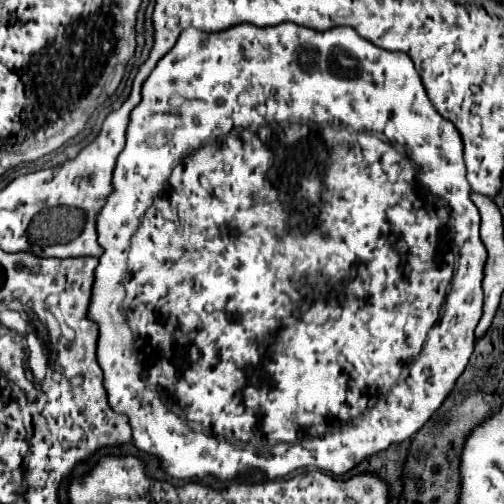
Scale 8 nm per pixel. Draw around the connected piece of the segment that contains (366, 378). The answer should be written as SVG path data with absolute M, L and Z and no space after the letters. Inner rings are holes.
M282 23L282 25L276 25L276 27L254 27L254 25L236 25L236 27L230 27L230 29L226 29L226 31L220 31L220 33L204 33L204 31L198 31L198 29L186 29L186 31L184 31L184 33L182 33L182 35L180 35L180 39L178 39L178 43L176 43L176 45L174 45L174 47L172 47L172 49L170 49L170 51L168 51L168 53L166 53L166 55L164 55L164 57L162 57L162 59L160 59L160 61L158 61L158 65L156 65L156 69L154 69L154 71L152 71L152 73L150 73L150 77L148 77L148 79L146 79L146 83L144 83L144 87L142 87L142 101L140 101L140 105L138 105L138 107L136 107L136 109L134 109L134 111L132 111L132 115L130 115L130 127L128 127L128 133L126 133L126 147L124 147L124 151L122 151L122 153L120 153L120 157L118 157L118 163L116 163L116 169L114 169L114 193L112 193L112 195L110 195L110 197L108 197L108 199L106 199L106 205L104 205L104 207L102 207L102 211L100 211L100 213L98 213L98 215L100 215L100 217L98 217L98 223L96 223L96 225L98 225L98 227L96 227L96 229L98 229L98 243L100 243L100 245L102 245L102 247L104 247L104 253L102 253L102 257L100 257L100 265L98 265L98 269L96 269L96 283L94 283L94 293L92 293L92 303L90 303L90 319L92 319L92 321L96 321L96 323L98 323L98 327L100 327L100 339L98 339L98 363L100 363L100 367L102 367L102 371L104 371L104 385L106 385L106 391L108 391L108 401L110 401L110 405L112 405L112 409L114 409L114 411L118 411L118 413L126 413L126 415L128 415L128 417L130 417L130 425L132 425L132 437L134 437L134 445L136 445L136 447L138 447L138 449L140 449L140 451L142 451L142 453L148 453L148 455L158 455L158 457L160 457L160 459L162 459L162 465L164 465L164 469L168 469L168 473L170 473L170 475L172 475L172 477L176 477L176 479L204 479L204 477L206 477L206 475L214 475L214 477L216 477L216 479L220 479L220 481L230 481L230 479L234 479L234 477L238 477L238 475L240 475L240 473L246 473L246 471L250 471L250 469L260 469L260 471L262 471L262 473L264 473L264 477L266 477L266 479L280 479L280 477L286 477L286 475L288 475L288 473L292 473L292 471L296 471L296 469L302 469L302 467L318 467L318 469L324 469L324 471L330 471L330 473L334 473L334 475L342 475L342 473L346 473L346 471L350 471L350 469L352 469L352 467L356 467L356 463L360 463L360 461L362 461L362 459L364 459L364 457L368 457L368 455L372 455L372 453L378 453L378 451L382 451L382 449L386 449L386 447L388 447L388 445L392 445L392 443L402 443L402 441L406 441L406 439L410 439L410 437L412 437L412 435L414 435L414 433L416 433L416 431L418 431L418 429L420 429L420 427L422 427L422 425L424 425L424 423L426 423L426 421L428 421L428 419L430 419L430 415L432 415L432 413L434 413L434 411L436 411L436 409L438 409L438 407L440 407L440 405L442 405L442 401L444 401L444 399L446 399L446 395L448 395L448 393L450 393L450 391L452 391L452 387L454 387L454 383L456 383L456 379L458 379L458 377L460 377L460 375L462 375L462 371L464 371L464 369L466 369L466 365L468 365L468 359L470 359L470 355L472 355L472 351L474 351L474 329L476 329L476 325L478 325L478 321L480 321L480 317L482 317L482 277L484 277L484 273L482 273L482 271L484 271L484 261L486 261L486 249L484 249L484 245L482 245L482 241L480 241L480 235L478 235L478 225L480 225L480 215L478 215L478 209L476 209L476 205L474 205L474 203L472 203L472 199L470 199L470 185L468 185L468 179L466 179L466 169L464 169L464 159L462 159L462 139L460 139L460 135L458 135L458 131L456 131L456 127L454 127L454 125L452 125L452 123L450 123L450 121L446 121L446 119L444 119L444 117L440 117L440 113L436 113L436 109L434 109L434 105L432 105L432 103L430 103L430 99L428 99L428 95L426 95L426 89L424 89L424 85L422 85L422 81L420 81L420 75L418 75L418 73L416 73L416 69L414 69L414 65L412 65L412 59L410 59L410 57L408 57L408 55L406 55L406 53L392 53L392 51L384 51L384 49L380 49L380 47L376 47L376 45L372 45L372 43L370 43L370 41L366 41L366 39L364 39L364 37L360 37L360 35L358 35L358 33L356 33L356 31L354 31L354 29L352 29L352 27L332 27L332 29L328 29L328 31L314 31L314 29L308 29L308 27L302 27L302 25L296 25L296 23ZM394 143L396 143L396 145L400 145L400 147L404 147L404 151L406 151L406 153L408 153L408 155L410 155L410 157L412 157L412 161L410 161L410 157L406 157L406 155L402 155L402 153L398 153L398 151L396 151L396 145L394 145ZM302 153L304 153L304 159L308 159L308 165L310 165L310 169L312 169L312 173L316 173L316 175L308 175L308 173L310 173L310 171L308 171L308 169L306 169L306 167L302 167ZM412 163L416 163L416 167L418 167L418 171L420 171L420 175L422 175L422 181L424 181L424 185L426 185L426 187L428 187L428 189L430 189L430 193L434 193L434 195L438 195L438 197L440 197L440 199L444 199L444 201L446 201L446 205L448 205L448 209L450 209L450 219L448 219L448 209L446 209L446 205L434 205L434 209L430 209L430 207L428 207L428 205L424 205L424 203L422 203L422 201L420 201L420 199L418 199L418 197L416 197L416 187L418 187L418 183L416 183L416 169L414 169L414 165L412 165ZM290 219L306 219L306 231L298 231L298 229L294 229L294 231L290 231L290 229L288 229L288 227L292 227L292 225L290 225ZM448 297L460 297L460 301L468 301L468 303L466 303L466 307L464 307L464 305L462 305L462 307L460 307L460 305L456 305L456 303L446 303L446 301L448 301ZM430 329L432 329L432 345L424 345L424 343L426 343L426 337L428 337L428 333L430 333Z

